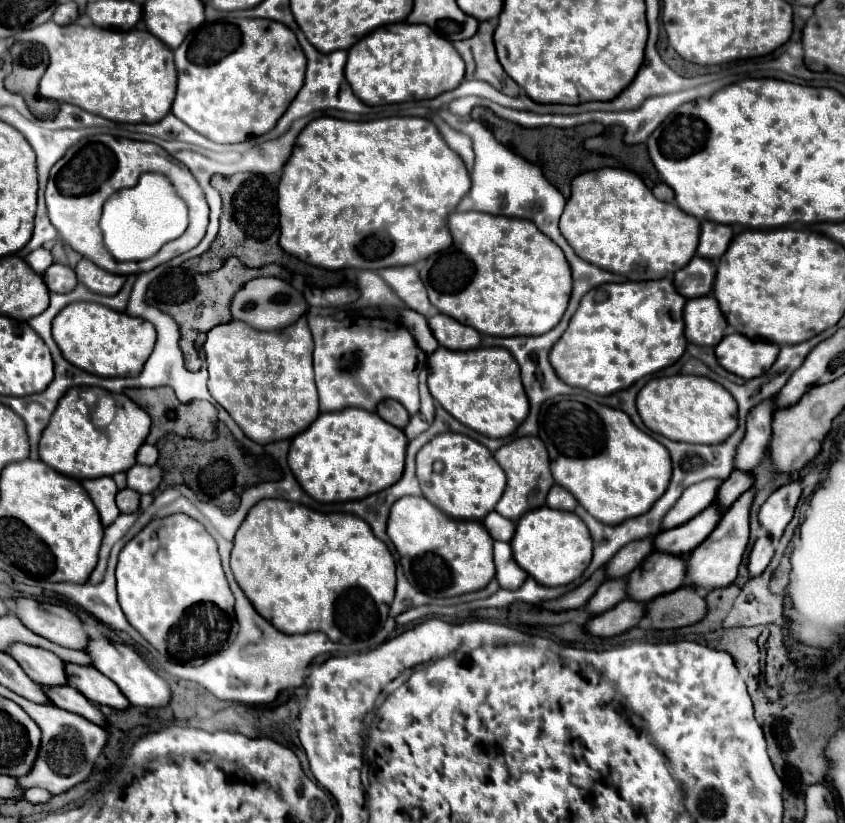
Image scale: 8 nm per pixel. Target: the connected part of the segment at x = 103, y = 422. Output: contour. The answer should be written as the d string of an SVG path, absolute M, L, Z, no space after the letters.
M94 386L70 388L42 432L40 460L76 480L126 472L136 462L136 452L150 432L150 422L150 416L124 394Z

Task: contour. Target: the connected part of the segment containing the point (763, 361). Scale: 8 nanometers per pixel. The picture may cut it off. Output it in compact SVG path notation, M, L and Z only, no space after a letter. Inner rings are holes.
M738 332L724 336L722 342L716 346L720 366L746 380L766 372L766 368L774 364L778 352L780 352L778 344L750 340Z

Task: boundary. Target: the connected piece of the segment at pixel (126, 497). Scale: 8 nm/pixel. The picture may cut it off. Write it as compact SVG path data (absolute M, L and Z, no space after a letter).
M124 488L124 490L120 490L116 494L116 504L118 504L118 508L120 508L122 514L132 514L140 506L140 494L134 492L134 490L130 490L130 488Z

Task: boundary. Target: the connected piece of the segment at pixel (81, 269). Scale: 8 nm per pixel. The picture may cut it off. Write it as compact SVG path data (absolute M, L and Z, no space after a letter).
M82 258L78 264L76 264L76 276L78 276L78 282L82 282L88 290L96 292L96 294L104 294L104 296L114 296L122 284L126 282L124 276L118 276L118 274L110 274L102 268L98 268L96 264L92 264L90 260Z

